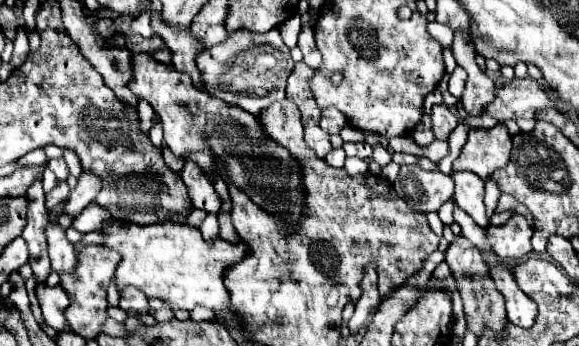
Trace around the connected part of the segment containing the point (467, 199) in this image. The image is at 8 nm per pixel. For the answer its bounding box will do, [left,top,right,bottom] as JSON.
[454,171,488,229]

